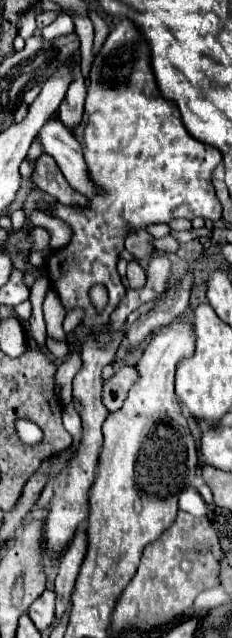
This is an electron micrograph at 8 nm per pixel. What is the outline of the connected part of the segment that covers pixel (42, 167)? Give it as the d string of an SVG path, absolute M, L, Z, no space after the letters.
M50 155L38 157L36 169L34 169L34 185L40 187L44 193L52 195L62 205L78 205L78 207L88 207L90 205L90 201L84 195L76 193L68 185L68 181L64 179L56 161Z

